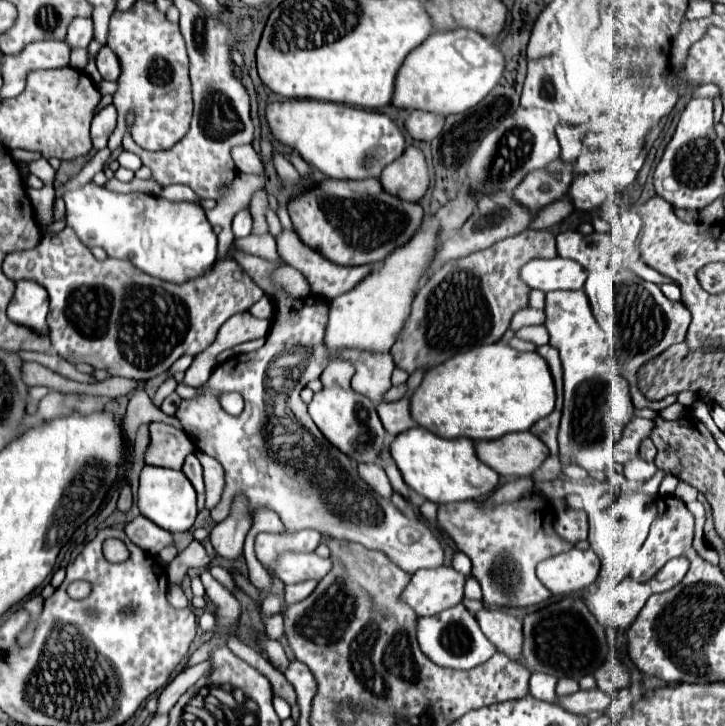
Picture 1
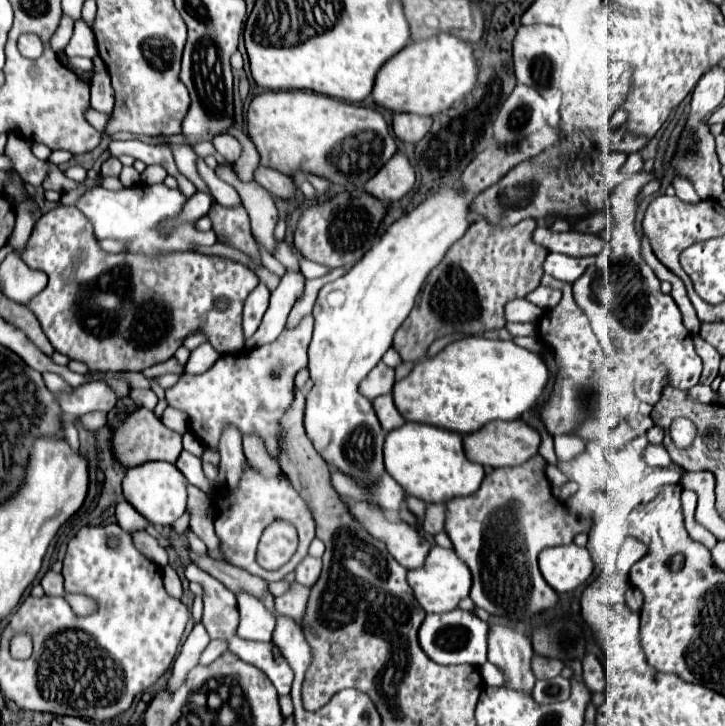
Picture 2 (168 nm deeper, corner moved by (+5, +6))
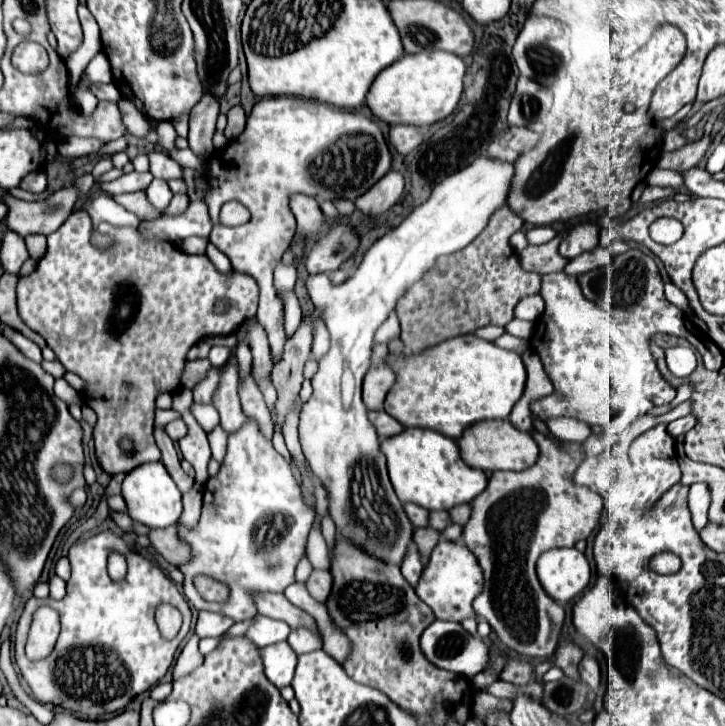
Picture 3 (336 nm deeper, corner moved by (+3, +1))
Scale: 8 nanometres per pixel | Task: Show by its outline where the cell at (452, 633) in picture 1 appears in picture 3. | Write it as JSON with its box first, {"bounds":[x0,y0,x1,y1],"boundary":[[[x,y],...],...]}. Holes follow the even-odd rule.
{"bounds":[421,620,489,678],"boundary":[[[435,620],[433,624],[427,626],[427,630],[421,636],[421,650],[427,656],[429,662],[443,670],[451,670],[463,678],[473,678],[475,674],[483,672],[489,664],[489,648],[487,644],[469,632],[459,622],[445,622],[445,620]]]}

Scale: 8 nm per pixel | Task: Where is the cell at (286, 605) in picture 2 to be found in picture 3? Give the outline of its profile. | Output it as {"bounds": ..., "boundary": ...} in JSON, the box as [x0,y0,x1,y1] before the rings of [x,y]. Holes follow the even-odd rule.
{"bounds":[287,628,323,654],"boundary":[[[295,628],[295,630],[291,630],[287,642],[297,654],[305,654],[305,652],[313,652],[313,650],[323,648],[321,634],[317,630],[311,632],[311,628]]]}

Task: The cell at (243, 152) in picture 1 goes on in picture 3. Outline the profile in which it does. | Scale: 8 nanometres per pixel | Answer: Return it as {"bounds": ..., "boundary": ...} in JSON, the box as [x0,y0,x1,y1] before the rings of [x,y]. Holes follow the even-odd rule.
{"bounds":[289,194,323,236],"boundary":[[[293,194],[289,198],[289,208],[295,214],[299,234],[307,236],[307,234],[313,234],[321,228],[323,214],[321,214],[319,204],[317,204],[315,198],[305,196],[305,194]]]}

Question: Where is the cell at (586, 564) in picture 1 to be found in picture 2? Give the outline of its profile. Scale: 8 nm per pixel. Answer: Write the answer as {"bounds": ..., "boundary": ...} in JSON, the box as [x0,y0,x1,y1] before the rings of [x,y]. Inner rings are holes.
{"bounds":[539,543,593,593],"boundary":[[[569,543],[541,551],[539,569],[543,573],[543,579],[557,593],[567,593],[589,579],[593,571],[593,561],[585,547]]]}

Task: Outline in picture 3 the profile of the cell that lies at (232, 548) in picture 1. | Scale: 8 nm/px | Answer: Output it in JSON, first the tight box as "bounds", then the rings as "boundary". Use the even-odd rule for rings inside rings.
{"bounds":[213,364,249,434],"boundary":[[[225,364],[221,384],[219,384],[215,398],[213,398],[213,406],[221,414],[221,428],[227,434],[237,432],[249,420],[241,412],[241,404],[239,404],[239,396],[237,396],[237,380],[239,380],[237,368],[231,364]]]}

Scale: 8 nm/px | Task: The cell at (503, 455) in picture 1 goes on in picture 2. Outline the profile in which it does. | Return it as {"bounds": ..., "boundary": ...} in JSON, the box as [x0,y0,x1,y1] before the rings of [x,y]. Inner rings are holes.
{"bounds":[463,419,541,467],"boundary":[[[521,419],[509,421],[509,423],[493,421],[493,423],[487,423],[485,427],[481,427],[475,433],[463,435],[463,449],[465,449],[467,459],[473,461],[473,463],[479,463],[483,467],[523,465],[525,461],[529,461],[537,453],[539,443],[541,443],[539,433],[533,427],[525,425]]]}

